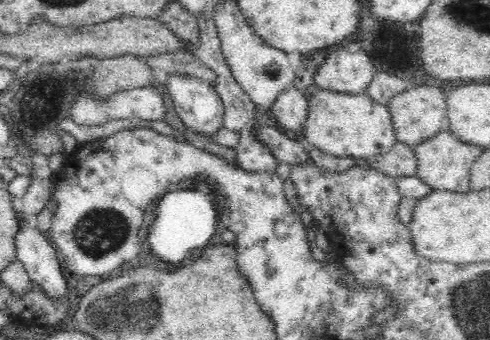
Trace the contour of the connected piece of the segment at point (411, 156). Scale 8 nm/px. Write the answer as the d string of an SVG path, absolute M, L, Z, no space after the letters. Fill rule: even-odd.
M395 142L390 150L367 157L367 163L391 179L416 175L416 155L408 145Z

